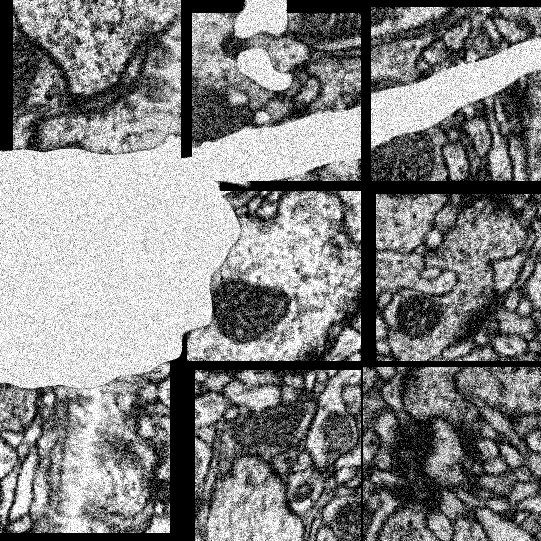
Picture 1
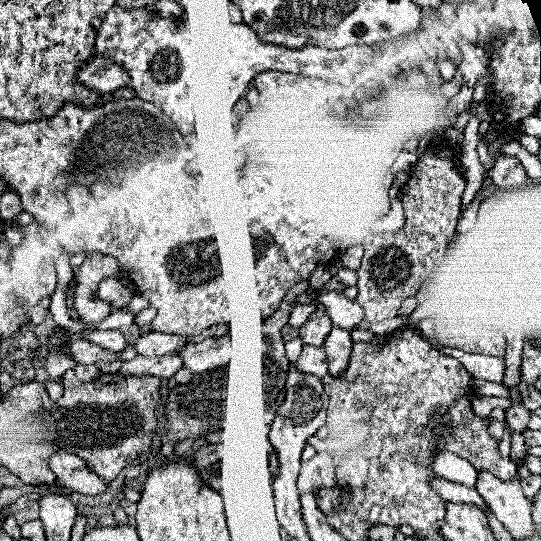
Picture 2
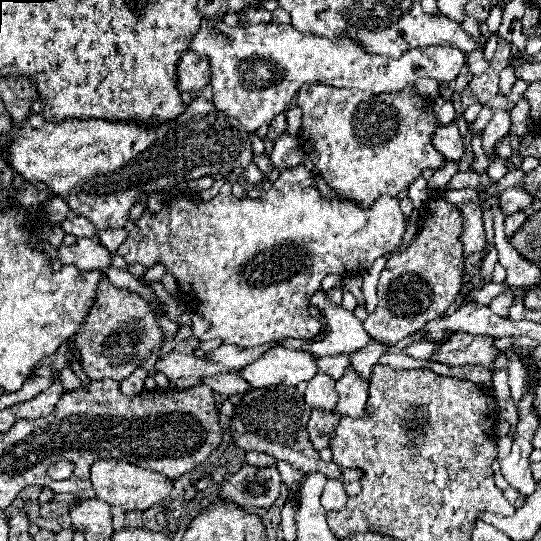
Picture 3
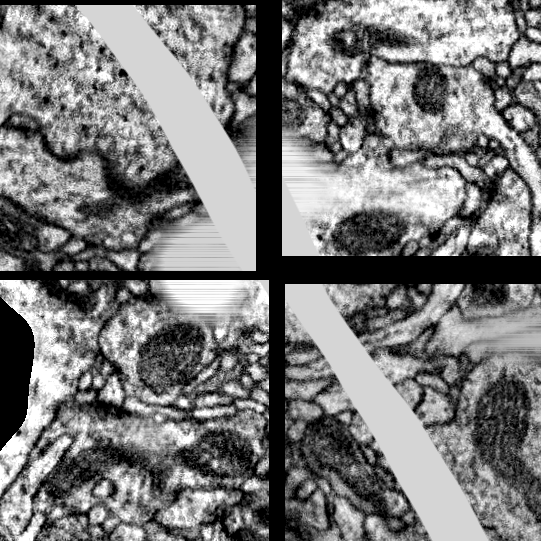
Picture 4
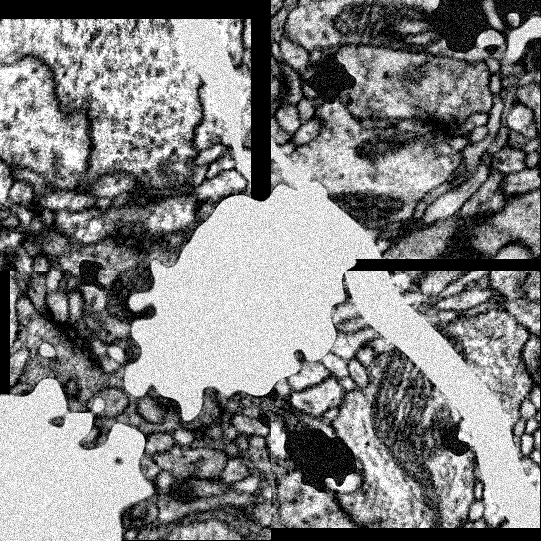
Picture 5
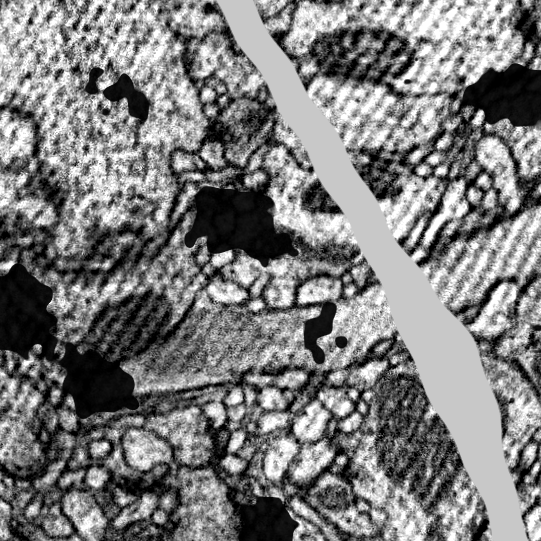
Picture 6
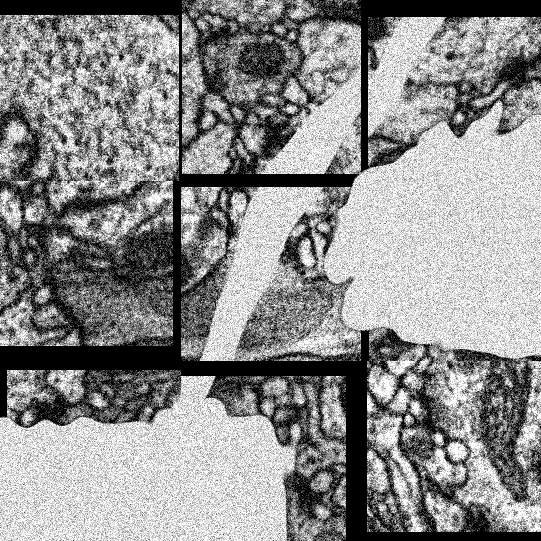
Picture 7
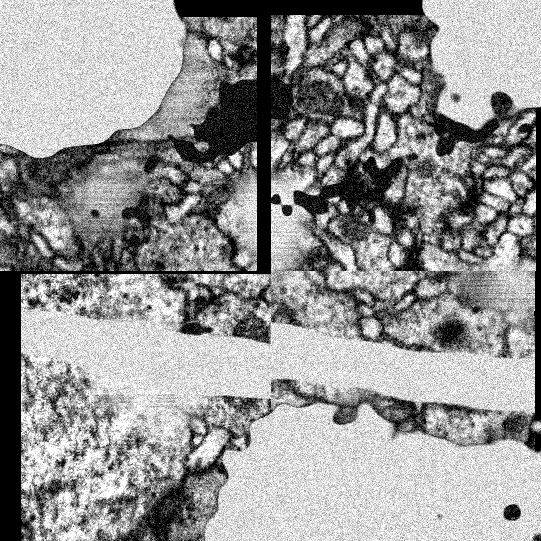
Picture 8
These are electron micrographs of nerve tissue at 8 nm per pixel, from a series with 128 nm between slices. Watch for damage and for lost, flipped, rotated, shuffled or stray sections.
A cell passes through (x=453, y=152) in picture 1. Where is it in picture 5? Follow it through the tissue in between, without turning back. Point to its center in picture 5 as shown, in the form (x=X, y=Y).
(x=520, y=120)

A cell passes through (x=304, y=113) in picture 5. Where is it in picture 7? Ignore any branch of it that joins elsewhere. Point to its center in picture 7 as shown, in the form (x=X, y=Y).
(x=293, y=91)

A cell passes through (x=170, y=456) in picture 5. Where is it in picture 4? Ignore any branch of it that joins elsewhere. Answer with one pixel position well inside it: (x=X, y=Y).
(x=263, y=512)

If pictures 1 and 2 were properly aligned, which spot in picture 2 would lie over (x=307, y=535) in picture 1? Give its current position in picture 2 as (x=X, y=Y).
(x=279, y=500)

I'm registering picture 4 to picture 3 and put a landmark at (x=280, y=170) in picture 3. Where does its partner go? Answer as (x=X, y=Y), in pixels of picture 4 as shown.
(x=351, y=142)

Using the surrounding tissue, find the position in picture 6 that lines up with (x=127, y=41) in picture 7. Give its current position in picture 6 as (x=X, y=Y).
(x=140, y=80)

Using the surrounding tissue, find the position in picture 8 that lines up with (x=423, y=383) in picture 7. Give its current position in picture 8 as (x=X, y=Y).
(x=339, y=162)

